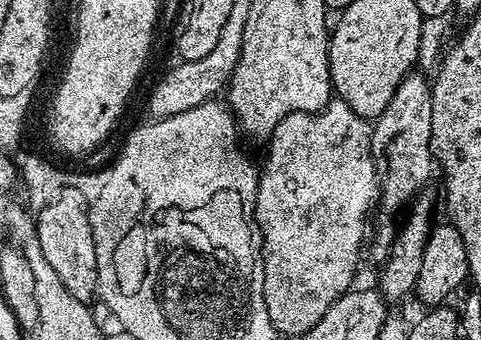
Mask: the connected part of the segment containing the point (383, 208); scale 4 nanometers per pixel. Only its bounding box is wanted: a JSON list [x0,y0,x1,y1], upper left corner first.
[368,73,436,265]

